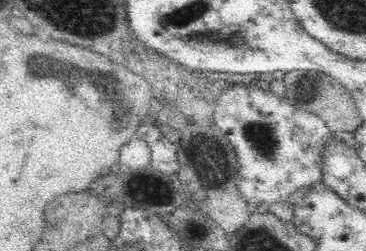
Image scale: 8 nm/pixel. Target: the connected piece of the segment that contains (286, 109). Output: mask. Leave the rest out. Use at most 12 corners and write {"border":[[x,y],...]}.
{"border":[[254,85],[220,93],[238,191],[258,209],[323,181],[337,136]]}

